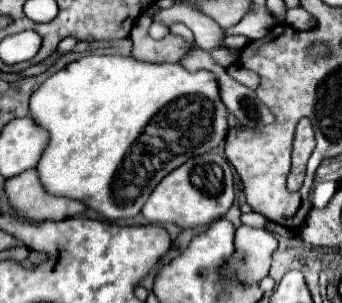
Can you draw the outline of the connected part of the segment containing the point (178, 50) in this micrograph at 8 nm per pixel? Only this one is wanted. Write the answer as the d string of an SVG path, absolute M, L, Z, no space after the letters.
M141 16L135 22L131 30L131 40L131 56L143 62L179 62L195 46L195 42L187 42L171 32L161 40L153 40L147 32L147 16Z

